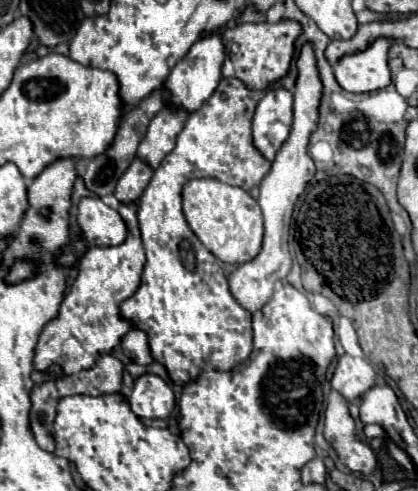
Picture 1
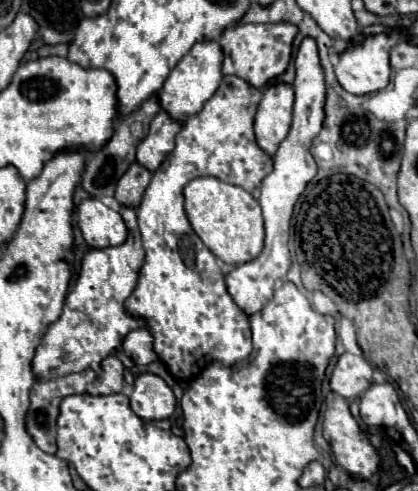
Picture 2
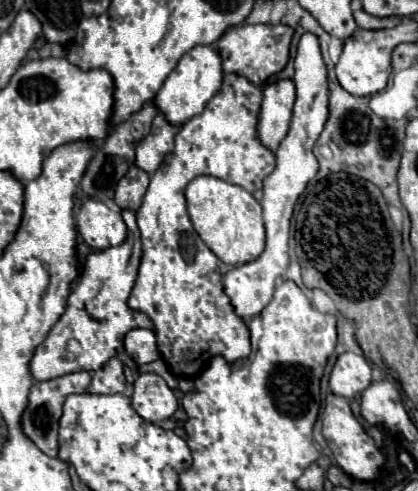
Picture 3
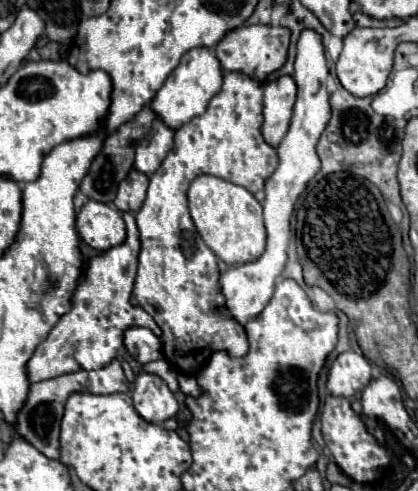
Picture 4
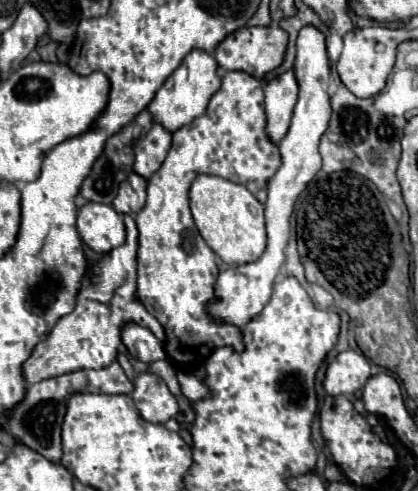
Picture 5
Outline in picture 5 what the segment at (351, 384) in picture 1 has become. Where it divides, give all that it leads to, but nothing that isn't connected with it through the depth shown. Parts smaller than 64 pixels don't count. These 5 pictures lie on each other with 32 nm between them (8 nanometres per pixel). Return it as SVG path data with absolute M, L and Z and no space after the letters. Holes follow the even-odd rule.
M346 350L340 352L326 370L324 390L330 396L352 396L356 390L364 388L370 378L370 362L364 354Z

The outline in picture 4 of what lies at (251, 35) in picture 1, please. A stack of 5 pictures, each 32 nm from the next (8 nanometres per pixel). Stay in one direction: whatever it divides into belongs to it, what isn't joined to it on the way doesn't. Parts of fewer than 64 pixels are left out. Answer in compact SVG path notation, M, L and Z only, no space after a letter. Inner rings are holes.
M238 26L216 44L216 56L226 72L240 72L256 82L264 82L268 74L280 70L288 58L290 30L284 26Z

